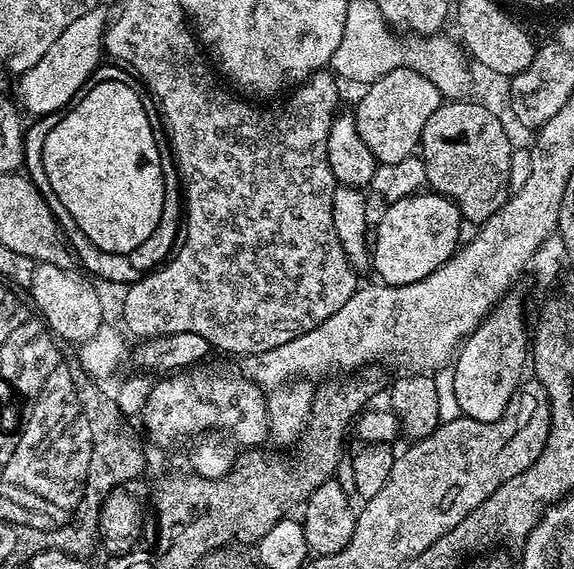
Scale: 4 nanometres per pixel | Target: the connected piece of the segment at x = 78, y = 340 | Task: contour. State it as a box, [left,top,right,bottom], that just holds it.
[30,264,105,346]

